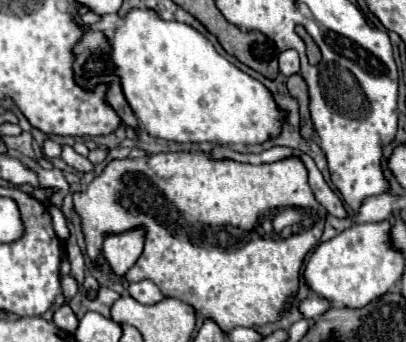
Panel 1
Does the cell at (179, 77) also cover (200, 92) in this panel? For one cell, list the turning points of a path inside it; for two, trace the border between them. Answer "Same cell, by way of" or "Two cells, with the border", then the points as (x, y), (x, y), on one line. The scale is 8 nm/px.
Same cell, by way of (190, 86)

